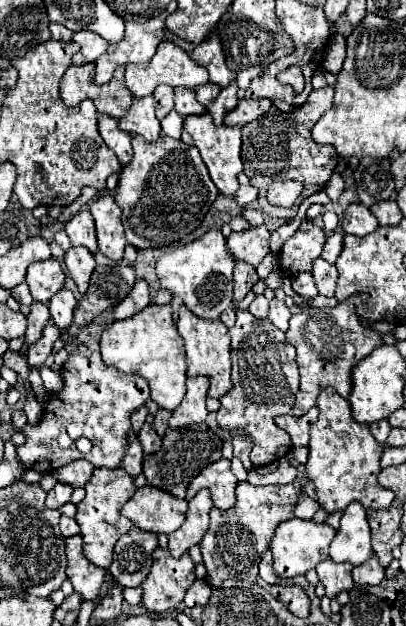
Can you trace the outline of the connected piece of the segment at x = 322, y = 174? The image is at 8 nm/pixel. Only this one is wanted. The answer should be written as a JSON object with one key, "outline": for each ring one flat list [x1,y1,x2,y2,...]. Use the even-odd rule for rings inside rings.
{"outline":[[323,87,323,89,311,91,307,103,301,107,295,107,291,113,283,113,273,107,267,115,263,115,261,119,255,119,243,127,241,157,243,157,243,165,245,165,245,175,251,179,251,185,259,189,259,199,257,199,259,207,265,213,269,213,271,217,281,217,285,221,291,221,297,213,299,203,305,197,323,191,325,185,329,183,329,177,333,175,333,171,337,167,337,155,331,145,319,145,311,139,311,127,319,121,319,117,325,111,331,109,331,103,333,103,333,87],[275,179,297,179,303,183,305,189,291,209,275,209,273,205,267,203,265,193,267,193,267,187,271,185,271,181,275,181]]}

